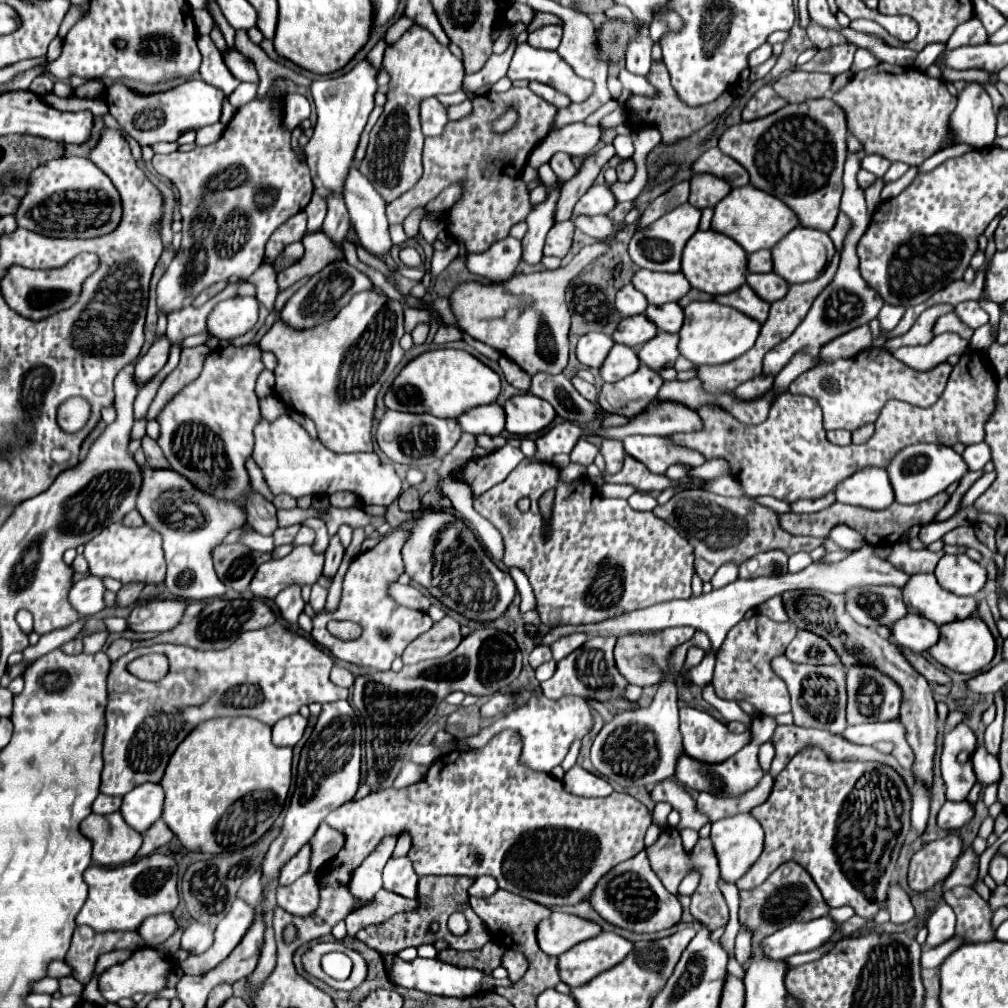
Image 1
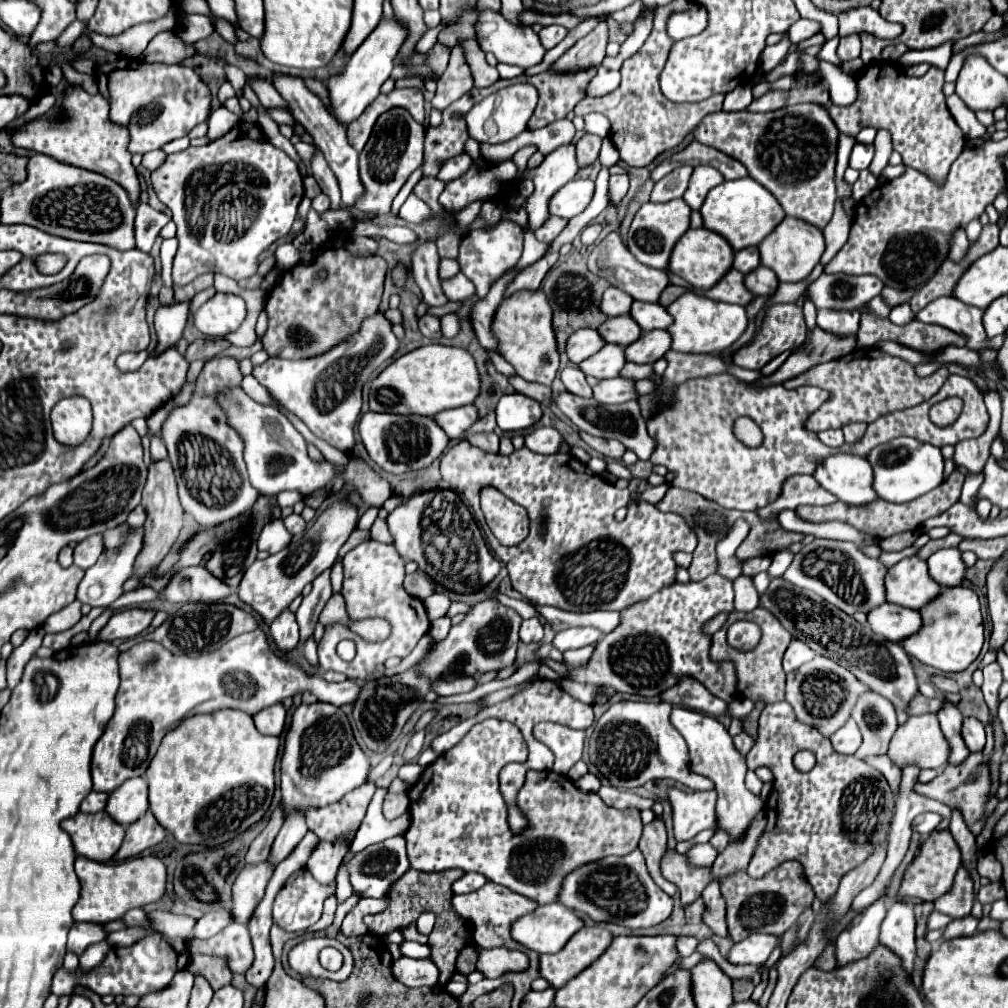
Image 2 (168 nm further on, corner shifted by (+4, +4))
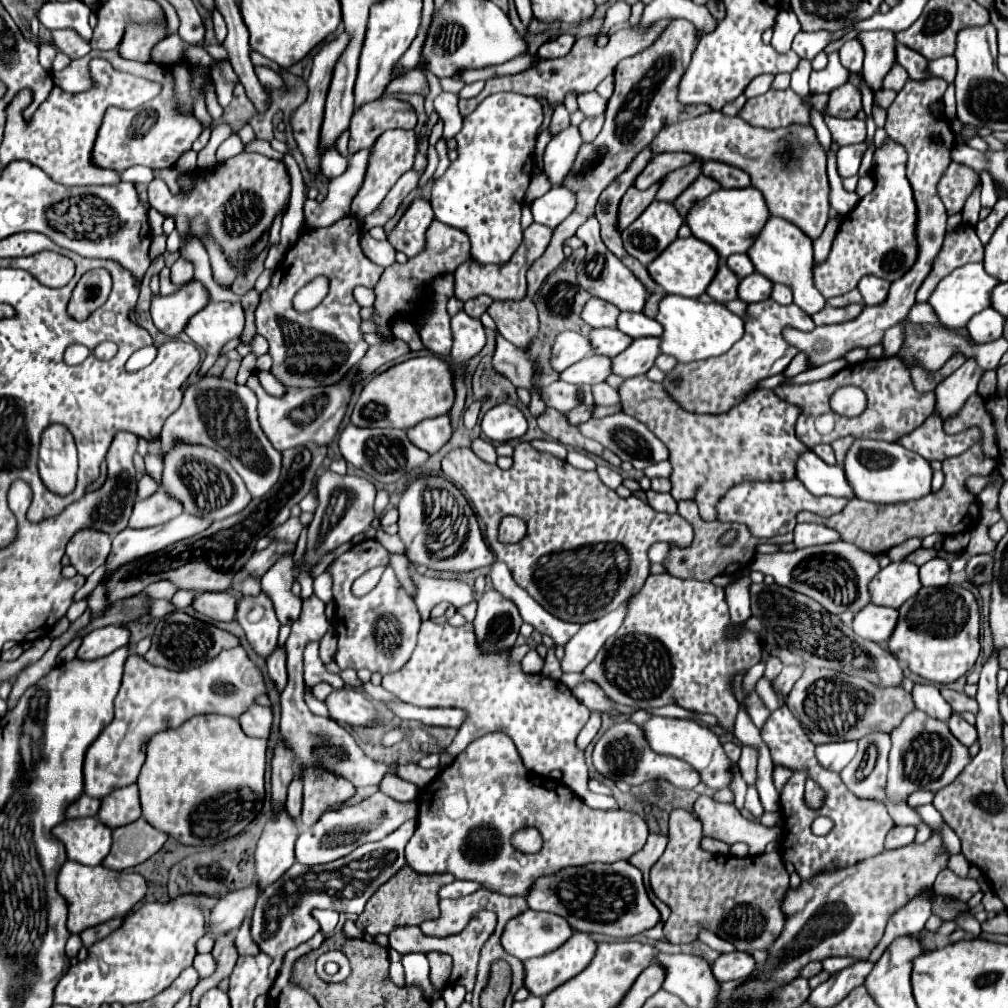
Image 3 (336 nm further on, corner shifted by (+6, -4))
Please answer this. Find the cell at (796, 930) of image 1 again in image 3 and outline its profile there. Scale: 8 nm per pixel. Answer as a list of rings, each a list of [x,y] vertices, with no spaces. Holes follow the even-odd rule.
[[[724,953],[720,955],[714,963],[712,963],[712,975],[716,981],[734,981],[734,979],[742,979],[746,975],[752,973],[752,969],[756,967],[756,961],[748,955],[748,953]]]

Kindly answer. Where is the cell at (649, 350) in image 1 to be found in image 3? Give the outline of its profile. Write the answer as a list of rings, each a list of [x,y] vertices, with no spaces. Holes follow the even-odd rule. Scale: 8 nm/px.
[[[658,337],[634,339],[622,353],[618,353],[612,359],[612,373],[622,379],[648,373],[648,369],[654,365],[654,361],[660,353],[658,341],[660,341]]]

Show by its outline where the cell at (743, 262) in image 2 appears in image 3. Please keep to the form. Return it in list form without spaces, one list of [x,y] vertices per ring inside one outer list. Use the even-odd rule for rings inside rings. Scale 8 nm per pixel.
[[[742,253],[742,255],[730,255],[728,261],[726,261],[726,265],[728,265],[740,279],[744,279],[744,277],[748,277],[748,275],[754,273],[754,265],[752,265],[752,261],[750,261],[750,257],[748,257],[746,253]]]

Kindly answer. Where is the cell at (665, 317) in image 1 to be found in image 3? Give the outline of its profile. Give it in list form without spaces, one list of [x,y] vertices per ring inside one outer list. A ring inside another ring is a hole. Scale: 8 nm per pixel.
[[[620,313],[616,329],[620,329],[624,335],[632,339],[662,335],[662,325],[658,325],[658,321],[646,317],[644,313]]]

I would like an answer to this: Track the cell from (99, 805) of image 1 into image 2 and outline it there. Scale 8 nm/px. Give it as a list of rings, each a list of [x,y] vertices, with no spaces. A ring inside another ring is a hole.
[[[92,791],[80,805],[80,811],[84,813],[98,813],[98,811],[104,811],[106,809],[106,803],[108,803],[108,793],[98,793],[98,791]]]

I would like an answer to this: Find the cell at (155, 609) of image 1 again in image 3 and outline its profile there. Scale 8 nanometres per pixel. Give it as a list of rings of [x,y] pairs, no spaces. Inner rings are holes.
[[[102,627],[102,629],[96,629],[94,633],[88,633],[80,647],[78,647],[78,653],[76,657],[82,659],[82,661],[92,661],[92,659],[98,659],[98,657],[104,657],[104,655],[110,655],[112,651],[116,651],[118,647],[122,645],[128,645],[128,629],[126,627]]]

